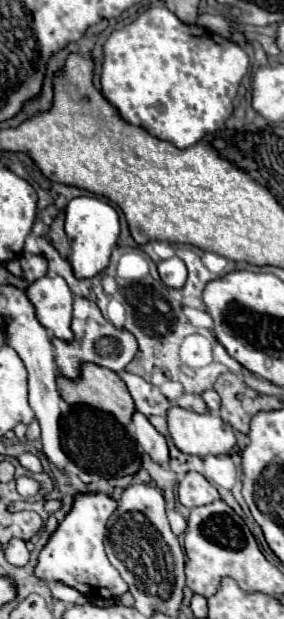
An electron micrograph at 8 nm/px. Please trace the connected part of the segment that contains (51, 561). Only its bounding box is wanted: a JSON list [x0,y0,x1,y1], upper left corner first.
[33,491,127,599]

